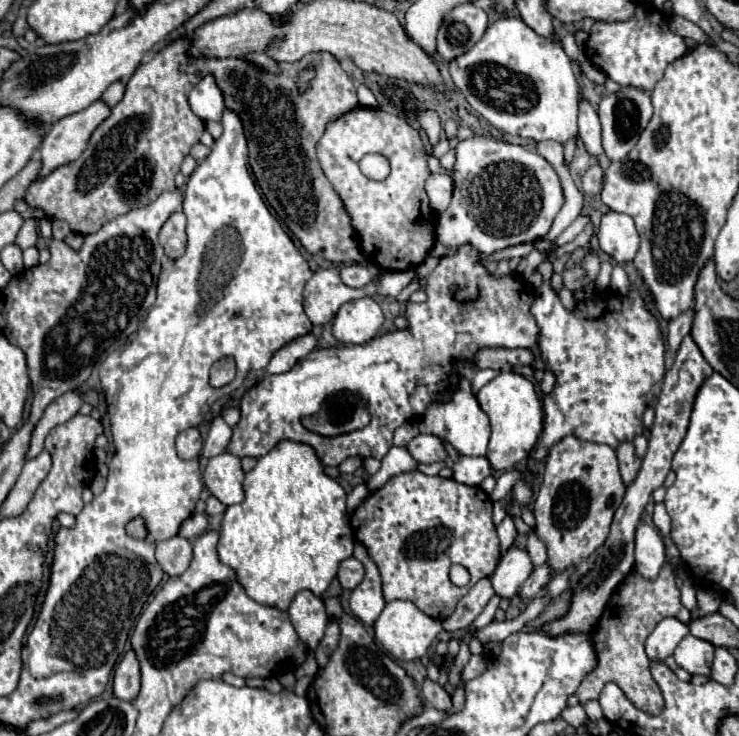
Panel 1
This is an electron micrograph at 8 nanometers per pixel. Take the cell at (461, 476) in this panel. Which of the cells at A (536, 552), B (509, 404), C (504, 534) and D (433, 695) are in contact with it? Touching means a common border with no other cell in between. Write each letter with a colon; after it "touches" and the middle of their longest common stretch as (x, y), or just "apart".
A: apart
B: touches (488, 461)
C: apart
D: apart

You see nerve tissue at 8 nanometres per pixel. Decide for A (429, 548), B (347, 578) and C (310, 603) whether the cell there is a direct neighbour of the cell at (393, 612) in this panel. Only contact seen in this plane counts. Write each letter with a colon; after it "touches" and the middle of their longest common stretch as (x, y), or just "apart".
A: touches (417, 608)
B: apart
C: apart

